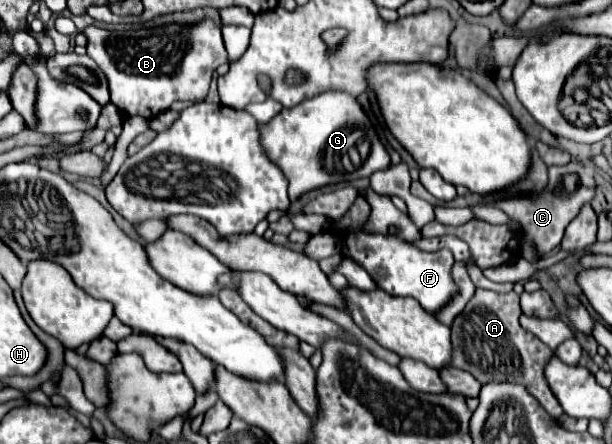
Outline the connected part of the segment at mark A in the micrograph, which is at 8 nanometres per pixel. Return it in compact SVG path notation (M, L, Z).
M477 289L465 311L457 315L451 325L453 367L471 373L479 383L521 383L541 403L541 407L553 415L553 419L559 419L563 415L563 407L545 383L545 363L549 363L553 351L539 337L525 331L519 317L521 307L515 291L499 295L487 289Z

